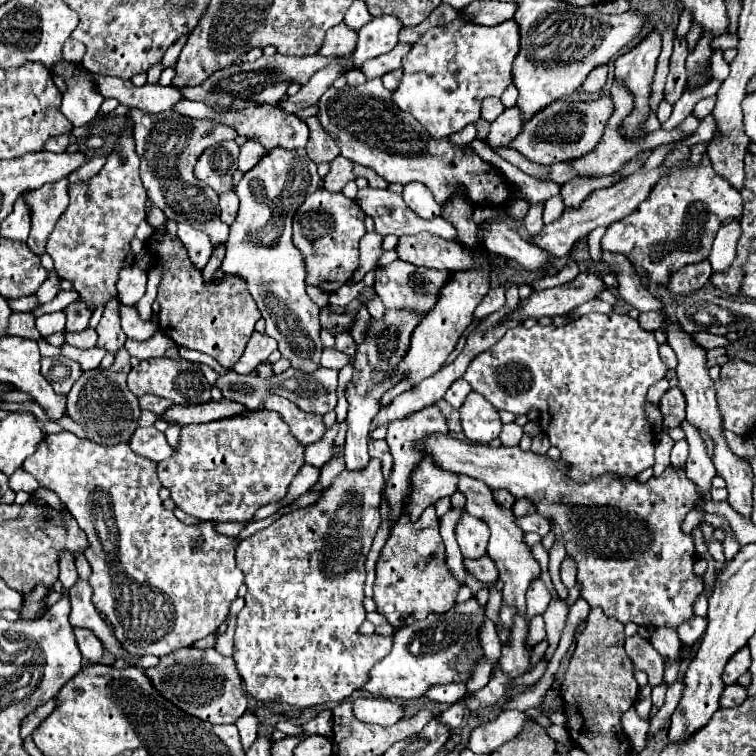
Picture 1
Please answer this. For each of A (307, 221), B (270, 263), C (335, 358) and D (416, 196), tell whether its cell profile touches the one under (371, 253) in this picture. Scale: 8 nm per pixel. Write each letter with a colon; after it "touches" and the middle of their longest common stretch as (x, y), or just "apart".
A: touches (359, 257)
B: apart
C: apart
D: apart

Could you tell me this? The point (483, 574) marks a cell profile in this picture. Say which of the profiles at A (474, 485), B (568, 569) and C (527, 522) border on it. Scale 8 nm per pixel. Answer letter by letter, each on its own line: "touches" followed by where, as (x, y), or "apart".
A: touches (494, 563)
B: apart
C: apart

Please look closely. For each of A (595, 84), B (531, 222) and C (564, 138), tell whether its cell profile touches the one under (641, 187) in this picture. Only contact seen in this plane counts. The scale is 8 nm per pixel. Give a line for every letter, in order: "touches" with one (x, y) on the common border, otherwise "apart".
A: apart
B: touches (540, 231)
C: apart

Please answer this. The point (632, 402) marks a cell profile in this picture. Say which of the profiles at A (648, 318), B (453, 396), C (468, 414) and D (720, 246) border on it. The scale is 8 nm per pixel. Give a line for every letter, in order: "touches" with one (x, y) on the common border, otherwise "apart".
A: touches (642, 327)
B: touches (467, 383)
C: touches (486, 399)
D: apart

